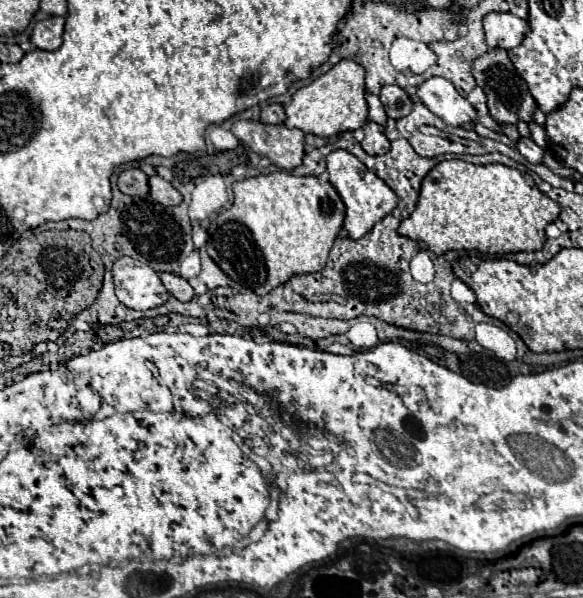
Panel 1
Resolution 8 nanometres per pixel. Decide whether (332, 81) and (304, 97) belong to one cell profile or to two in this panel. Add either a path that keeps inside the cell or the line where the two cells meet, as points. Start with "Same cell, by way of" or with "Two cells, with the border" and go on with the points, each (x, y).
Same cell, by way of (317, 83)

